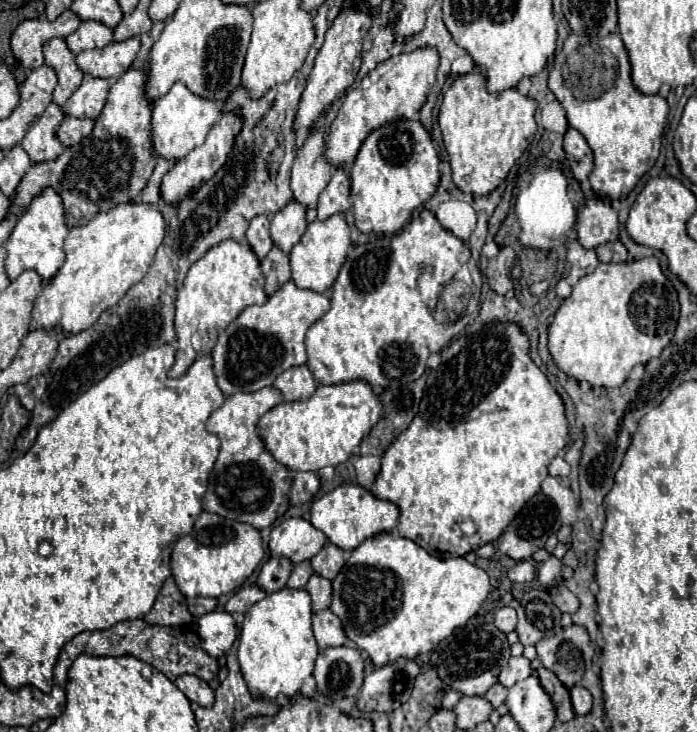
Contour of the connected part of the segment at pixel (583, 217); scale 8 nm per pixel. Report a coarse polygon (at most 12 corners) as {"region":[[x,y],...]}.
{"region":[[600,197],[578,213],[578,241],[596,249],[616,241],[618,213]]}

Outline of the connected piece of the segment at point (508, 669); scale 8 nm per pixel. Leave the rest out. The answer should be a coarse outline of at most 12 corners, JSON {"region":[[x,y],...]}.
{"region":[[512,657],[498,679],[510,689],[532,675],[530,659]]}

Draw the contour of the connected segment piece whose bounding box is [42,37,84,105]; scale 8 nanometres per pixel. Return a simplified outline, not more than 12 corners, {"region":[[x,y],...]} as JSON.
{"region":[[64,39],[46,41],[46,65],[56,69],[52,103],[64,105],[84,73]]}

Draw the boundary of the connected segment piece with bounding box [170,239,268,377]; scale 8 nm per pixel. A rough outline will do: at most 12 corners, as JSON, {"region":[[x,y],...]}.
{"region":[[220,241],[176,299],[180,377],[250,305],[264,275],[248,243]]}

